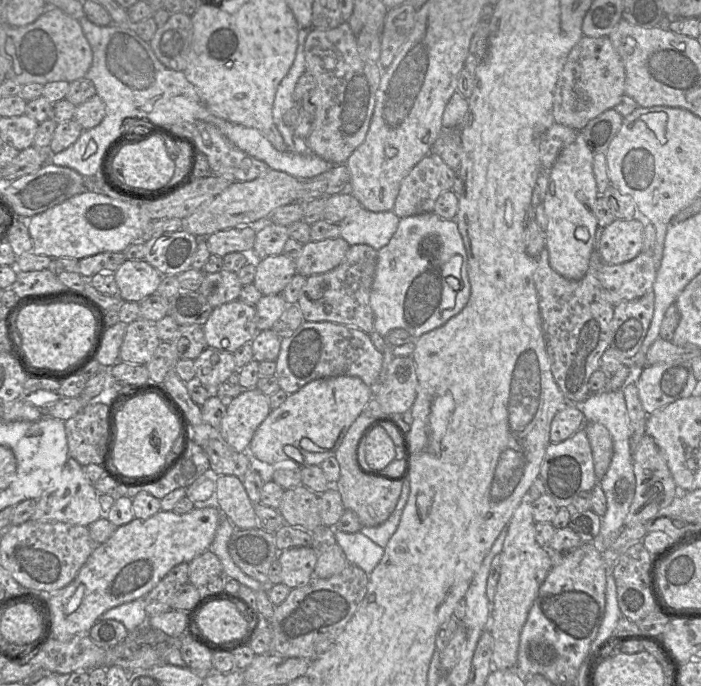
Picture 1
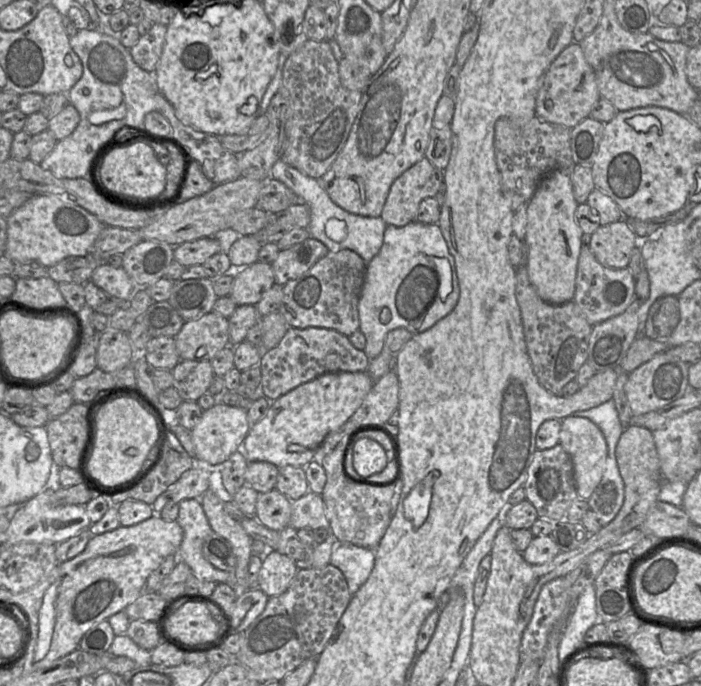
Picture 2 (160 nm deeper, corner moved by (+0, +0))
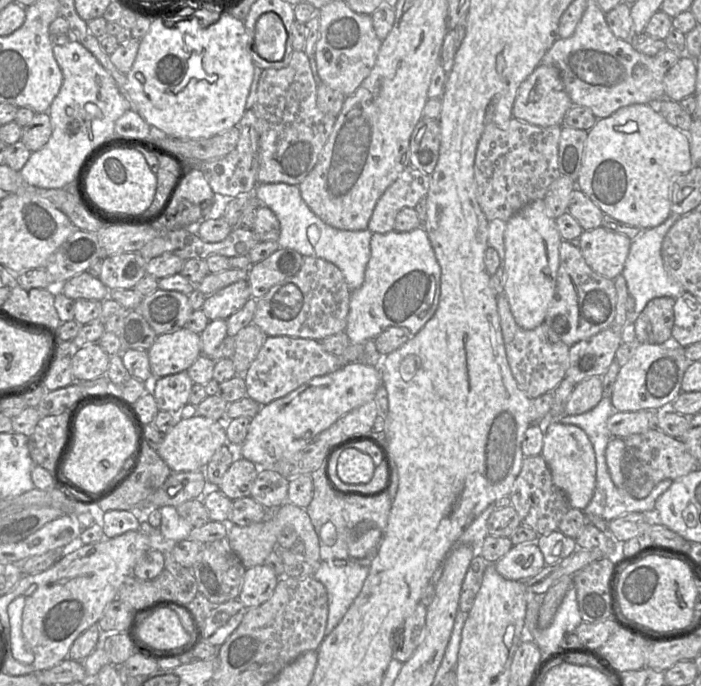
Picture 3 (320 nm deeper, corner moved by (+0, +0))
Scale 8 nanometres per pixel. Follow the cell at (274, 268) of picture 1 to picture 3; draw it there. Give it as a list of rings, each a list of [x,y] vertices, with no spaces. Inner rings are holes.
[[[243,279],[206,296],[201,309],[210,321],[216,319],[226,320],[250,298],[250,286],[247,279]]]

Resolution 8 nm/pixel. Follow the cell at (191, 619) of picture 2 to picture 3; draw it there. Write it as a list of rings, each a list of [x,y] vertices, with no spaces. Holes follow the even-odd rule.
[[[159,608],[138,617],[130,634],[136,644],[153,651],[181,646],[189,638],[179,616],[169,608]]]

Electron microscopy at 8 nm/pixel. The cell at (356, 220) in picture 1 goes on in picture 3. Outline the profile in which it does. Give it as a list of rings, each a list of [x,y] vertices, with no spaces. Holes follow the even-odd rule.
[[[258,184],[254,193],[262,205],[270,208],[279,220],[280,235],[277,240],[279,248],[292,249],[304,257],[319,257],[333,263],[343,273],[352,293],[363,284],[371,257],[370,241],[373,233],[370,230],[340,230],[324,223],[305,203],[298,185]]]

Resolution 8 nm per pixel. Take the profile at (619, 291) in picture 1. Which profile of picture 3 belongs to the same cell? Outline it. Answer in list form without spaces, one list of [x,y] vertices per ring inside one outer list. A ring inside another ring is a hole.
[[[561,242],[559,255],[555,297],[543,323],[551,341],[560,341],[571,347],[612,325],[616,315],[617,291],[614,280],[596,273],[586,263],[580,248],[571,242]]]

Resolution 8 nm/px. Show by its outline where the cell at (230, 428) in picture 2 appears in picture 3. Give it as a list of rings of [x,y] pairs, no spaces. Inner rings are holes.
[[[194,415],[182,419],[164,433],[156,451],[173,473],[187,472],[205,469],[214,453],[225,444],[227,444],[225,422]]]

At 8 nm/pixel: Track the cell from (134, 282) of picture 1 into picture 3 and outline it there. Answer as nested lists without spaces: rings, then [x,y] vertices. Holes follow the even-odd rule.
[[[89,271],[73,276],[58,287],[58,293],[73,300],[102,301],[107,298],[109,292],[110,290],[100,281],[98,276]]]

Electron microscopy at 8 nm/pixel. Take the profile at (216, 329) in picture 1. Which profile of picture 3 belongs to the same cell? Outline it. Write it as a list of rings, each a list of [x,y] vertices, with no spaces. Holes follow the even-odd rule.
[[[182,327],[159,335],[147,353],[154,378],[186,371],[202,355],[200,333]]]

